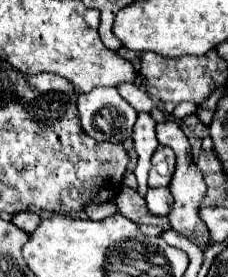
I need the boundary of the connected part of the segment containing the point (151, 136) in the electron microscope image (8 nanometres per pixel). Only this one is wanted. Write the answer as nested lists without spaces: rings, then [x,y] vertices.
[[[138,113],[138,121],[134,125],[132,139],[134,139],[134,149],[138,153],[138,165],[136,165],[134,175],[138,179],[138,195],[140,197],[146,197],[146,191],[148,191],[146,181],[148,181],[148,171],[150,171],[150,157],[158,147],[154,127],[156,127],[156,121],[152,119],[150,113]]]

